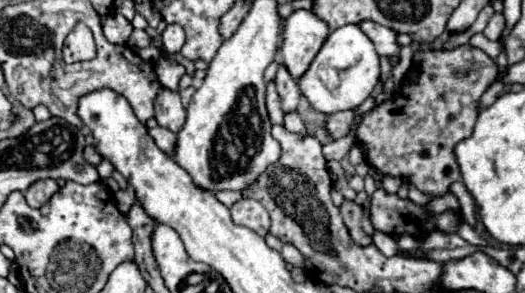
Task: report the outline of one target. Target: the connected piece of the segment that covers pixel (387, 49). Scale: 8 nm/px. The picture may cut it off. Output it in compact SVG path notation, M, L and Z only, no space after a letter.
M372 21L360 23L360 29L372 39L376 53L380 57L386 57L386 59L400 57L400 45L396 43L396 35L398 35L396 31L392 31L390 27L382 27L378 23L372 23Z

